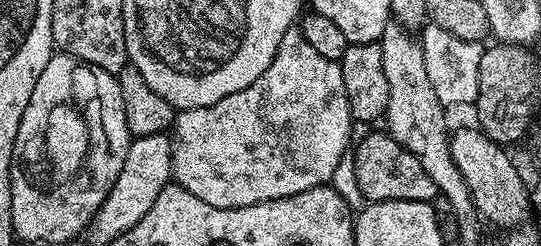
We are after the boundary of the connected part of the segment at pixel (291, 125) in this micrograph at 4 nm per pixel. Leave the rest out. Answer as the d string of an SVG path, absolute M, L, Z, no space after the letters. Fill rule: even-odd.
M294 26L287 30L287 34L283 34L283 42L279 42L279 50L275 54L275 58L271 58L271 66L267 66L267 70L263 70L263 74L259 74L259 78L255 78L255 82L251 82L251 86L247 86L247 90L239 90L239 94L227 94L227 98L223 98L211 106L187 108L176 113L171 129L173 139L172 179L191 194L195 194L195 198L203 198L203 202L207 202L207 206L219 206L220 208L255 206L259 202L295 196L301 191L328 185L332 181L333 175L336 174L336 167L343 163L350 151L349 132L352 130L353 124L354 118L349 112L340 63L323 58L323 54L319 54L308 45L300 27Z

